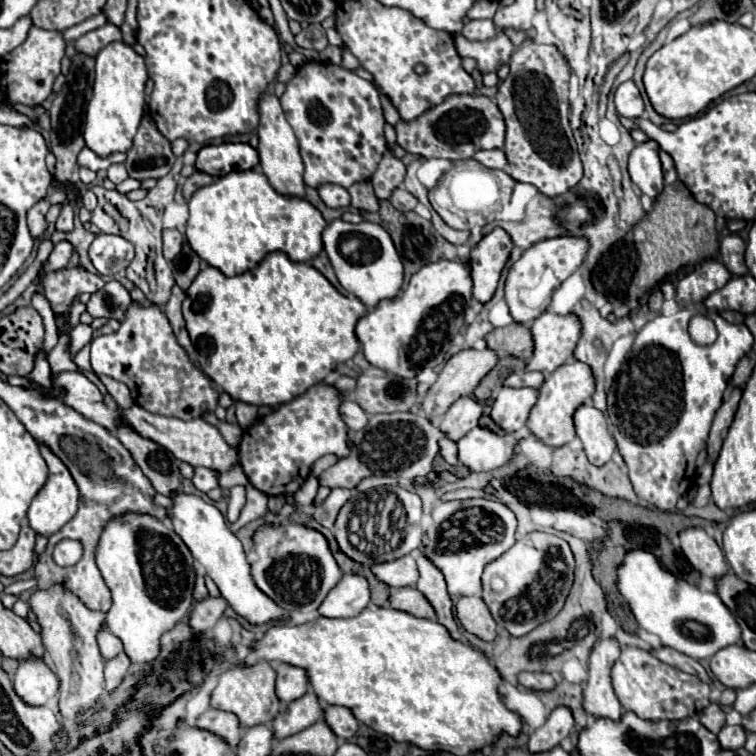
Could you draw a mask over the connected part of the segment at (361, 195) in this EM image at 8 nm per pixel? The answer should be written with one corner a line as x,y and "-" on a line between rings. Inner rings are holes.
357,182
349,188
351,194
351,206
357,210
365,210
365,212
379,212
379,200
373,192
371,182

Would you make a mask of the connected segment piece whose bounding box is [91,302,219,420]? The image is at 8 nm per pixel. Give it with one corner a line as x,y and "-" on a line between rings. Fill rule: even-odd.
133,302
119,332
93,338
91,366
95,374
105,374
125,382
135,404
149,412
193,420
203,412
213,412
217,408
217,390
211,388
209,378
177,344
169,320
165,320
165,312
159,306
137,306

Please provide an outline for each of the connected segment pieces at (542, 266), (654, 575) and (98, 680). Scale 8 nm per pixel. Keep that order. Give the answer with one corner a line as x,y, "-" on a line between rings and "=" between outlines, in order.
557,236
557,238
541,240
531,248
527,248
523,256
509,268
505,280
505,300
509,304
513,320
521,324
529,324
537,316
541,316
547,310
555,288
583,264
587,250
589,250
589,242
583,236
=
645,550
627,552
623,566
619,566
619,592
627,598
631,612
643,630
659,636
661,644
671,646
671,648
675,648
675,650
679,650
695,660
711,658
719,650
733,646
741,640
741,628
739,628
737,620
733,618
731,610
721,602
721,598
717,594
703,592
703,590
687,584
685,580
677,580
673,574
665,572
659,566
659,560
651,552
645,552
=
63,586
37,590
31,596
29,606
37,614
37,620
43,628
41,636
49,648
49,664
59,678
57,716
65,722
71,722
85,714
103,694
103,660
95,640
95,634
103,622
103,614
85,608
77,596
73,596

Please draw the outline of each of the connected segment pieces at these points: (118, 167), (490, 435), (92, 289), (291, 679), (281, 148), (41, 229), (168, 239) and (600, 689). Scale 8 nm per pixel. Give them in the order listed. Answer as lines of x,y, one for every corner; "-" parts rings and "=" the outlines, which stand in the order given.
113,164
113,166
107,168
107,172
109,172
109,180
115,182
115,184
119,184
127,178
127,170
125,170
123,164
=
475,426
459,442
459,460
471,472
491,472
515,458
515,446
519,440
513,432
495,434
489,428
=
81,266
71,270
63,268
57,272
51,272
39,284
43,286
43,292
49,298
53,312
59,316
63,316
69,310
69,304
77,294
93,294
105,286
101,276
91,274
=
275,660
273,668
277,672
277,696
281,702
291,702
301,698
309,690
309,676
303,668
=
265,94
259,102
259,114
261,122
257,128
259,134
259,164
261,172
269,178
269,184
283,196
293,196
293,198
305,198
305,182
303,182
303,160
299,154
299,142
295,138
293,128
285,120
285,114
281,110
279,100
273,94
=
45,198
41,202
37,202
31,210
29,210
29,216
27,216
27,224
29,224
29,230
31,230
31,236
35,240
43,240
45,232
47,232
47,220
45,220
45,214
47,210
51,208
51,202
=
163,230
163,256
173,260
183,248
183,234
177,230
=
601,638
589,658
589,678
583,688
583,708
593,718
621,720
621,704
611,686
611,668
619,658
617,640

